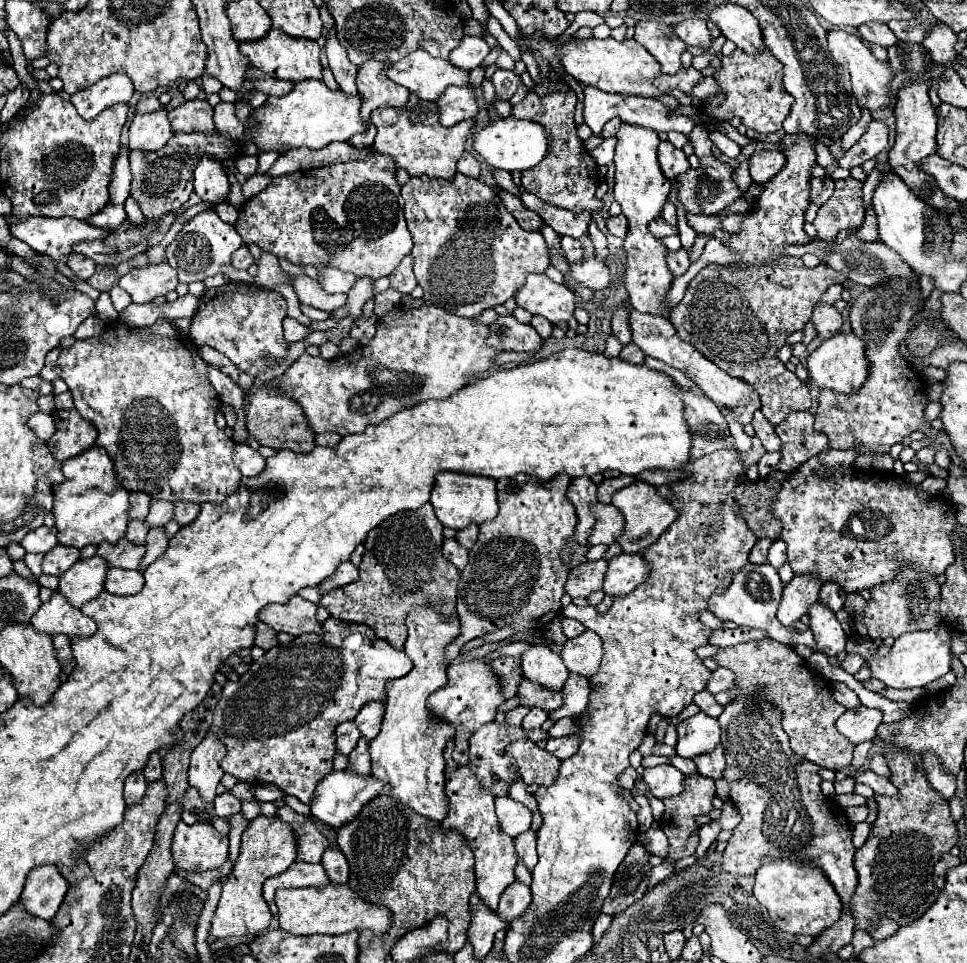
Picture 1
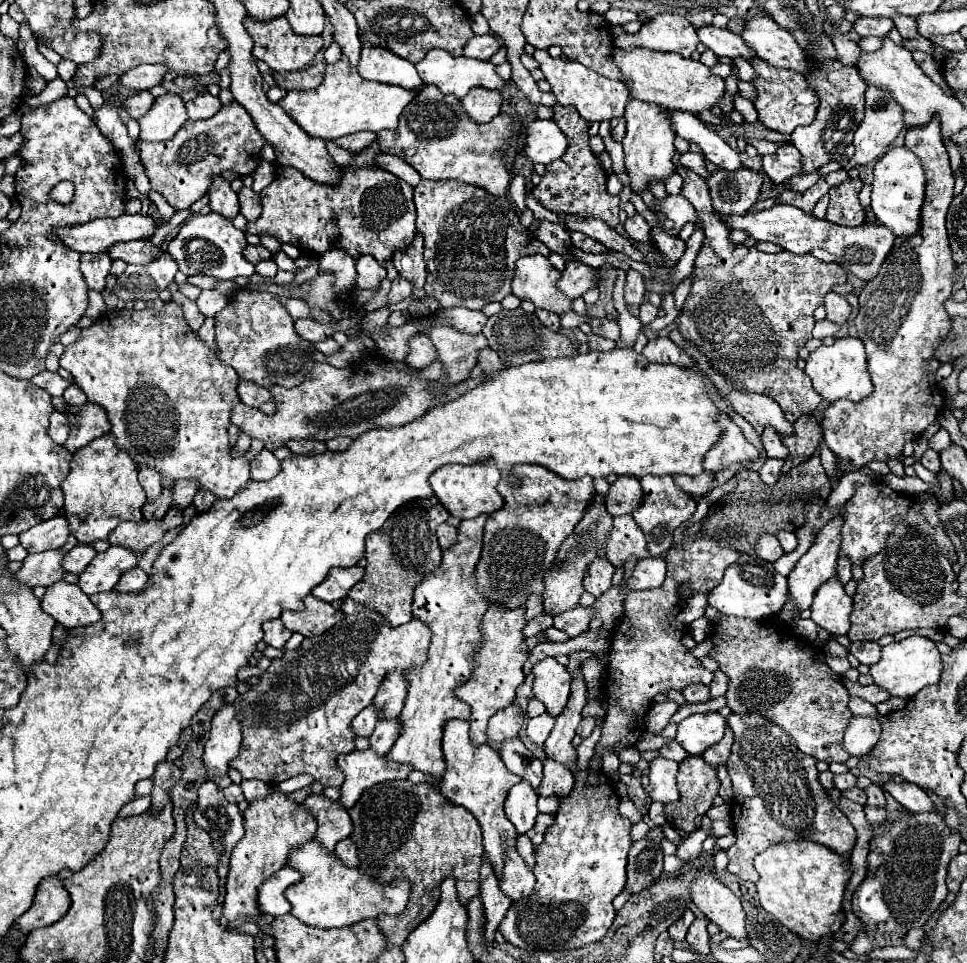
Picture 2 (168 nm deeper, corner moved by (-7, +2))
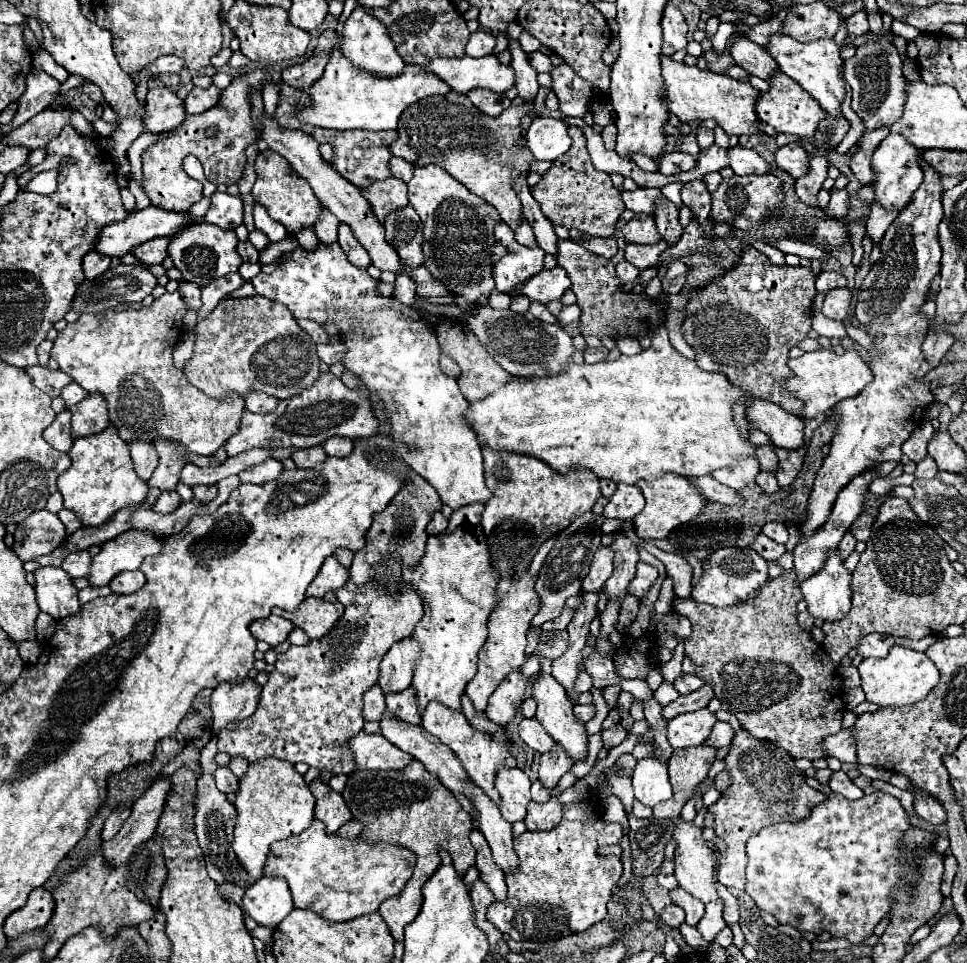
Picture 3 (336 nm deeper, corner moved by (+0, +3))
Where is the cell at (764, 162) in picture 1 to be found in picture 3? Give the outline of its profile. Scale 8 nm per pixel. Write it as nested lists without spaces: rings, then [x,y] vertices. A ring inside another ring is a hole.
[[[789,142],[775,152],[775,164],[793,178],[801,178],[809,172],[809,152],[801,142]]]

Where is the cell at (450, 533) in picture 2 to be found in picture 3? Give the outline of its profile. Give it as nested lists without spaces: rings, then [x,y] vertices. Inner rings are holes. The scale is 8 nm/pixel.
[[[433,512],[433,514],[431,514],[431,522],[427,524],[427,534],[437,536],[437,534],[441,534],[445,528],[447,528],[447,518],[445,518],[441,512]]]

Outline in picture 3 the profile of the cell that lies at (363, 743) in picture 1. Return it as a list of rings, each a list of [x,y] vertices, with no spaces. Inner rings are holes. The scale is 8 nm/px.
[[[409,686],[403,692],[389,692],[385,696],[387,710],[393,712],[399,720],[409,724],[421,724],[421,714],[417,708],[417,696],[413,692],[413,686]]]

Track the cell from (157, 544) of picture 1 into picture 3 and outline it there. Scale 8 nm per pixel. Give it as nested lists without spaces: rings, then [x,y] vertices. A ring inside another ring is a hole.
[[[173,490],[173,492],[163,492],[159,498],[157,498],[157,502],[155,502],[155,506],[153,506],[153,510],[155,512],[161,512],[161,514],[169,514],[169,512],[173,512],[175,508],[179,508],[179,504],[181,504],[181,496]]]

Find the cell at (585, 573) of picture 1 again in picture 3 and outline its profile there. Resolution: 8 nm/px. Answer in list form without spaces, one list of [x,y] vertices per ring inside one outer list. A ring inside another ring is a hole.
[[[601,546],[591,562],[591,570],[583,580],[583,590],[585,592],[599,592],[601,584],[611,576],[613,572],[613,550],[609,546]]]

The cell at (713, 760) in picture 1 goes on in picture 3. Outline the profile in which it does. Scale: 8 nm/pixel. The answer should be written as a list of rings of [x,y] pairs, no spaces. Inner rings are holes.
[[[715,722],[713,732],[711,732],[709,738],[705,740],[705,744],[707,744],[707,746],[715,746],[715,748],[729,746],[733,734],[735,734],[735,732],[733,732],[733,728],[729,726],[729,722]]]

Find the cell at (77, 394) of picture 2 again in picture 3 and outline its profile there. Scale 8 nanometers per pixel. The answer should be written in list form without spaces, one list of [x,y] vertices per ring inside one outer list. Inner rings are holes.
[[[71,382],[69,386],[65,386],[65,388],[63,388],[61,398],[65,400],[65,406],[67,406],[67,408],[71,408],[71,406],[75,406],[77,402],[81,402],[83,398],[87,398],[87,392],[85,392],[79,384]]]

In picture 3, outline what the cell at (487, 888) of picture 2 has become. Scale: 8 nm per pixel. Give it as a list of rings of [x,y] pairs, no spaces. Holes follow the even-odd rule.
[[[471,830],[471,844],[477,850],[477,868],[481,872],[481,878],[485,880],[485,884],[491,888],[491,892],[495,894],[495,900],[501,902],[507,898],[507,884],[505,884],[505,874],[501,872],[501,868],[493,862],[491,858],[491,848],[485,840],[485,836],[479,830]]]

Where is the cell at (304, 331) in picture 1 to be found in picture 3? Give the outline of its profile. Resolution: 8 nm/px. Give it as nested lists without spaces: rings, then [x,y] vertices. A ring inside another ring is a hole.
[[[297,320],[297,324],[301,324],[301,328],[303,328],[303,330],[305,330],[317,344],[329,340],[329,336],[327,336],[327,332],[325,332],[325,328],[323,328],[321,324],[311,322],[311,320]]]

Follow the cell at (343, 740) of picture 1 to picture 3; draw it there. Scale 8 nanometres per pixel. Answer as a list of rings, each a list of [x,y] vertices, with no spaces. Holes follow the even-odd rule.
[[[375,684],[373,688],[369,688],[363,696],[363,718],[365,720],[375,720],[379,722],[381,720],[381,714],[385,710],[385,696],[383,696],[383,690],[379,684]]]

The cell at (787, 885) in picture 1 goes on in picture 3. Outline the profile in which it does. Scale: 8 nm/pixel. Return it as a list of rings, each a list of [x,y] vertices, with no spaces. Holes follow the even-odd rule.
[[[875,790],[859,800],[829,794],[823,804],[817,804],[811,810],[809,818],[767,826],[747,840],[745,892],[761,910],[773,914],[781,924],[791,924],[801,932],[829,932],[833,938],[847,938],[851,944],[861,944],[873,934],[873,928],[881,918],[891,912],[895,904],[891,892],[901,884],[901,880],[905,880],[899,844],[909,828],[911,822],[907,812],[899,800],[887,792]]]

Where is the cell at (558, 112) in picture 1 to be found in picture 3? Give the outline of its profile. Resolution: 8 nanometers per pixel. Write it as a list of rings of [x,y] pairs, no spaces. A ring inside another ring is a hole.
[[[569,126],[569,136],[573,138],[573,144],[565,156],[561,156],[557,162],[553,162],[551,170],[543,174],[543,180],[539,186],[531,188],[533,198],[539,202],[541,212],[557,226],[565,228],[577,228],[591,236],[613,236],[615,224],[625,210],[625,204],[621,200],[619,190],[613,186],[611,178],[605,172],[595,170],[591,164],[589,152],[585,148],[585,136],[579,126]]]

